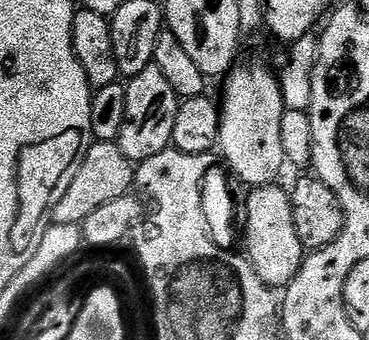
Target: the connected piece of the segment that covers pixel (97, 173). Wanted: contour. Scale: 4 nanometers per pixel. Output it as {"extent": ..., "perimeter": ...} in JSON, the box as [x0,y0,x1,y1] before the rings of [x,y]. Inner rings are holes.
{"extent":[50,141,136,226],"perimeter":[[[119,141],[97,142],[86,152],[82,160],[82,168],[74,175],[70,188],[66,188],[66,196],[58,200],[58,204],[50,215],[51,225],[74,224],[80,226],[90,212],[102,208],[102,204],[110,204],[110,200],[118,200],[118,196],[126,196],[133,189],[136,180],[136,166],[122,152]]]}

